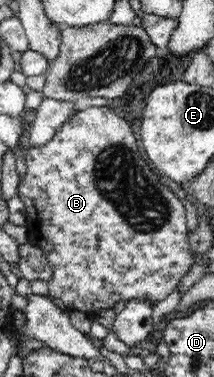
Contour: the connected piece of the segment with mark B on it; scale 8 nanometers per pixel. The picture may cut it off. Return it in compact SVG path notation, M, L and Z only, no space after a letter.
M92 105L71 115L45 146L41 146L41 148L29 147L26 152L27 176L24 181L21 181L18 196L26 207L29 243L43 250L48 266L52 270L48 280L49 295L53 299L60 300L66 309L74 308L77 311L96 315L101 309L121 306L124 302L131 300L147 298L152 302L161 302L179 285L181 277L191 269L193 252L189 244L186 208L165 184L161 184L160 178L151 171L147 162L141 157L135 142L137 139L131 131L131 126L127 124L127 120L118 116L111 107Z

